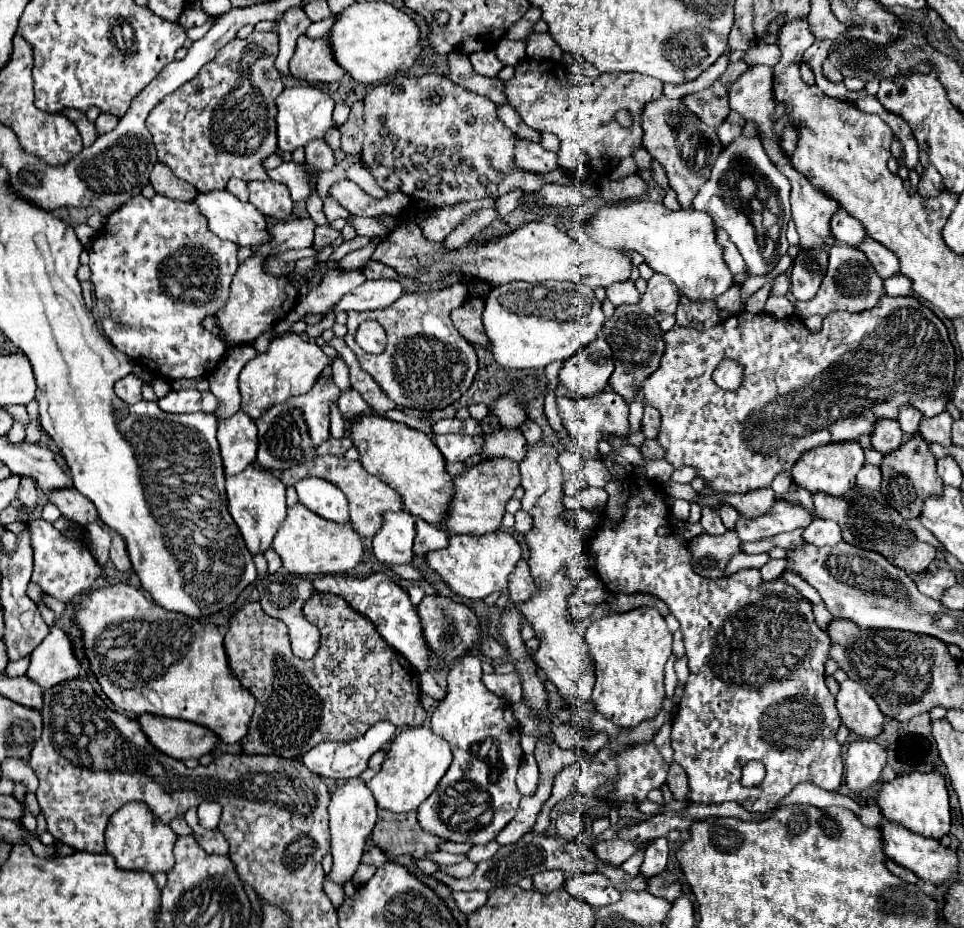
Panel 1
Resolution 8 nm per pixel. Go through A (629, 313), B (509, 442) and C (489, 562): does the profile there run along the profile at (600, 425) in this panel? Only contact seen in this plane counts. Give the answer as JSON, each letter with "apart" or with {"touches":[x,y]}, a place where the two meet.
{"A":{"touches":[619,394]},"B":"apart","C":"apart"}

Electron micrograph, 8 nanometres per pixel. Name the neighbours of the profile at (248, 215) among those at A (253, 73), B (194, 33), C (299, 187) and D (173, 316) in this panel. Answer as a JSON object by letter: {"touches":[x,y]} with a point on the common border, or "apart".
{"A":{"touches":[212,191]},"B":"apart","C":"apart","D":{"touches":[210,229]}}

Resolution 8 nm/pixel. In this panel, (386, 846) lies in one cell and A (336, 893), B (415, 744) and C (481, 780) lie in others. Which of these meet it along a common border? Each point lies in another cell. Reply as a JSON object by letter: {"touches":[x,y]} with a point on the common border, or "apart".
{"A":"apart","B":{"touches":[394,811]},"C":{"touches":[426,829]}}

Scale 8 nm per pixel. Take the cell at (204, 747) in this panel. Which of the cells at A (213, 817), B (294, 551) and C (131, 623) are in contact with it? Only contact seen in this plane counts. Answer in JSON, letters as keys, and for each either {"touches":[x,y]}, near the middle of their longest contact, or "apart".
{"A":"apart","B":"apart","C":{"touches":[184,719]}}

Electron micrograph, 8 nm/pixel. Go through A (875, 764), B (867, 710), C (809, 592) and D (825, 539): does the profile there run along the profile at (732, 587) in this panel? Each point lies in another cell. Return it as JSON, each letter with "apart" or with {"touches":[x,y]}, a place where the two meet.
{"A":{"touches":[843,768]},"B":{"touches":[837,711]},"C":{"touches":[802,595]},"D":"apart"}

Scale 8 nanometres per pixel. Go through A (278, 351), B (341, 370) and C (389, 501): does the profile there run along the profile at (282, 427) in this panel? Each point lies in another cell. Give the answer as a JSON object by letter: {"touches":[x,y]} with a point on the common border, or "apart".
{"A":{"touches":[289,398]},"B":{"touches":[336,384]},"C":{"touches":[299,464]}}

